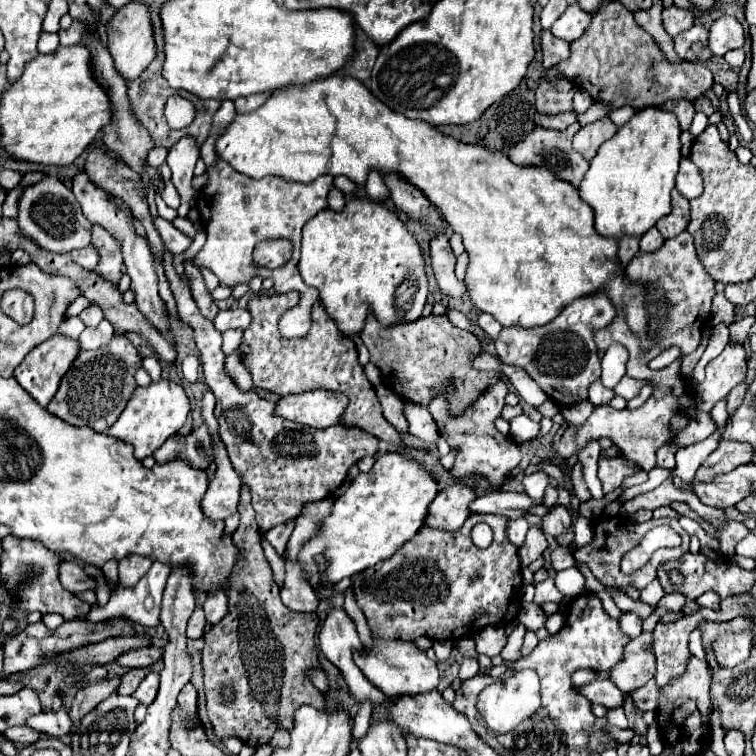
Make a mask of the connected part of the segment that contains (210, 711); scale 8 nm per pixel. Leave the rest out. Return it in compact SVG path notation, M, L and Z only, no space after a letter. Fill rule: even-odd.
M241 485L239 501L239 527L233 533L235 547L239 549L239 563L231 579L227 579L227 615L205 633L203 647L203 675L207 695L207 717L219 739L231 735L239 737L251 747L267 745L273 733L283 727L291 729L295 711L301 705L311 705L325 711L323 693L311 683L309 671L319 669L319 655L315 647L317 613L289 611L281 597L279 587L271 577L269 561L259 543L259 525L251 507L251 493ZM223 683L235 683L235 699L227 705L219 695Z

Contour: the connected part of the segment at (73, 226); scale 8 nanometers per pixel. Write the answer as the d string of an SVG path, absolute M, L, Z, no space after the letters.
M45 177L43 181L35 183L33 187L25 189L19 199L19 227L31 237L39 247L55 253L71 253L75 249L87 247L91 243L91 223L83 219L79 211L79 203L71 189L63 185L59 177Z

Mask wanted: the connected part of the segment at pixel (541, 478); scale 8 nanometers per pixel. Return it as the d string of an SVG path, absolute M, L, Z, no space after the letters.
M533 473L533 475L525 475L523 477L523 491L527 491L527 495L537 501L537 505L543 503L543 491L549 483L547 473Z

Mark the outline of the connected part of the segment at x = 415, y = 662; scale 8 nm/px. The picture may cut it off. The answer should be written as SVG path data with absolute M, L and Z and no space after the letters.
M379 637L375 639L373 649L363 649L363 655L355 655L357 667L363 671L363 675L375 683L387 697L403 697L403 695L421 695L427 691L437 689L439 685L439 671L435 661L429 661L429 657L415 647L413 641L383 641Z

